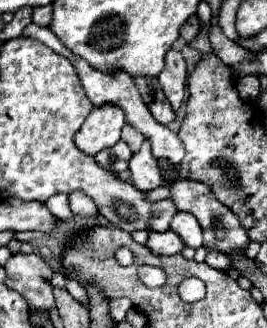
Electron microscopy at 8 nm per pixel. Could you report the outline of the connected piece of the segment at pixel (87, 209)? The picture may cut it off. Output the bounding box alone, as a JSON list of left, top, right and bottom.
[68,192,98,218]

